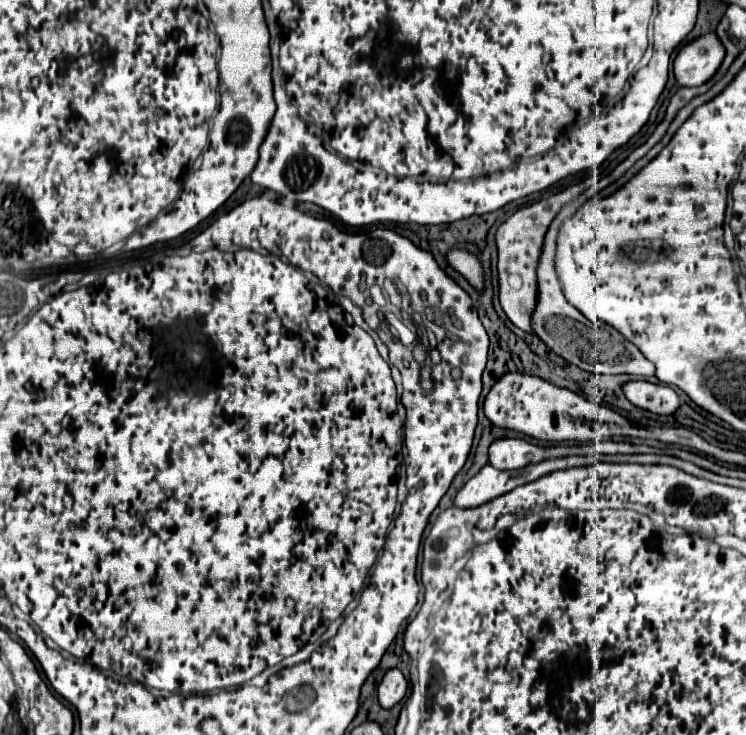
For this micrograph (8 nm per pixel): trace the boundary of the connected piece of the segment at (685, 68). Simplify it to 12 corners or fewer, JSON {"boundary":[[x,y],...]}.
{"boundary":[[703,34],[673,62],[681,86],[701,86],[719,70],[721,40]]}

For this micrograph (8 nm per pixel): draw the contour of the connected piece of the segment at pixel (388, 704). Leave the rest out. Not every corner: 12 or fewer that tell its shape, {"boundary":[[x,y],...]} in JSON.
{"boundary":[[397,668],[383,678],[381,708],[391,710],[407,694],[407,680]]}

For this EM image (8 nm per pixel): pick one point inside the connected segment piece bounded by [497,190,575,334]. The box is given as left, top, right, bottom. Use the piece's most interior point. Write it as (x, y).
(519, 239)

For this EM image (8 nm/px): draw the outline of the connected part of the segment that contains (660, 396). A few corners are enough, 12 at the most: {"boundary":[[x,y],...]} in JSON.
{"boundary":[[627,382],[631,404],[653,414],[675,414],[679,396],[665,384]]}

